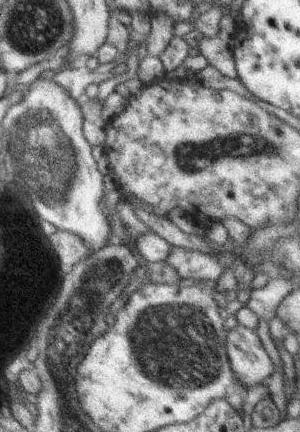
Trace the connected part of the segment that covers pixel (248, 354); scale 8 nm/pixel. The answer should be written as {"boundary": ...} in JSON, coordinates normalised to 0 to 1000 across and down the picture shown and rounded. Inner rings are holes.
{"boundary":[[[793,750],[757,762],[753,822],[780,880],[817,896],[883,891],[913,861],[910,840],[877,808],[857,769],[810,752]]]}

